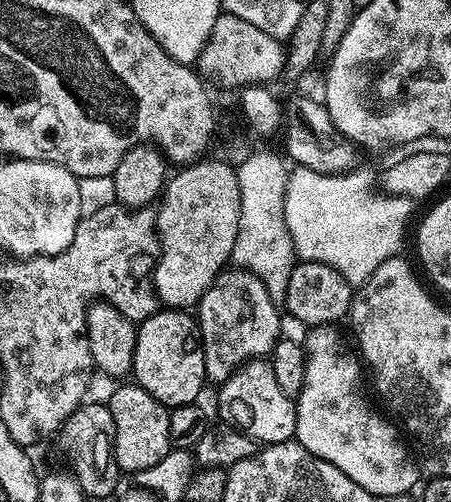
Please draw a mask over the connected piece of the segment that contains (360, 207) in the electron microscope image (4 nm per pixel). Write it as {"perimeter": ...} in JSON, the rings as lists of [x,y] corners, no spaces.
{"perimeter":[[[294,167],[284,194],[284,220],[294,255],[300,261],[331,265],[351,286],[364,284],[383,262],[400,253],[410,207],[404,197],[381,190],[371,171],[359,168],[327,174]]]}

